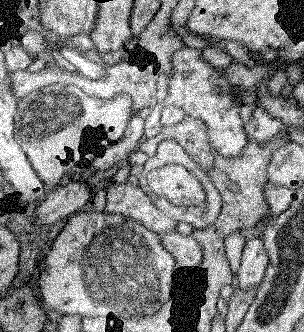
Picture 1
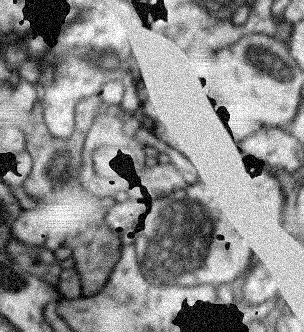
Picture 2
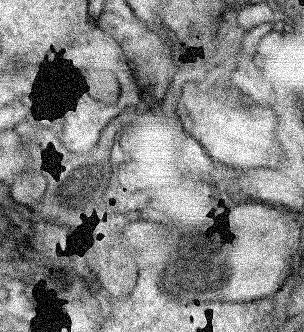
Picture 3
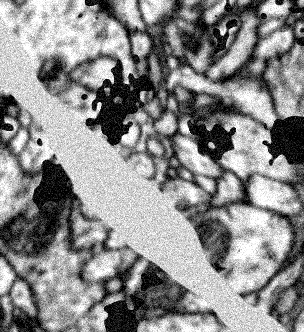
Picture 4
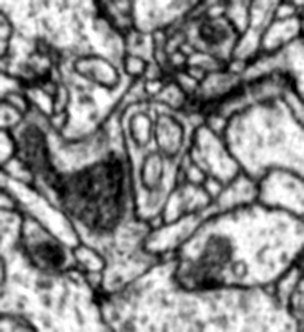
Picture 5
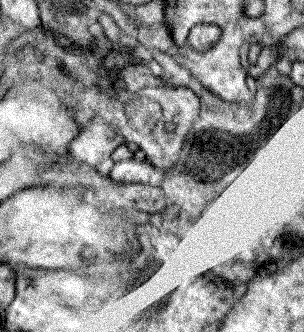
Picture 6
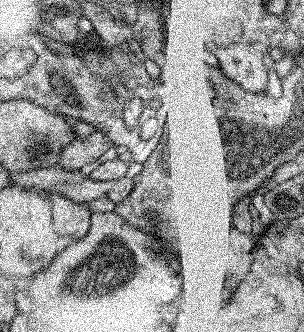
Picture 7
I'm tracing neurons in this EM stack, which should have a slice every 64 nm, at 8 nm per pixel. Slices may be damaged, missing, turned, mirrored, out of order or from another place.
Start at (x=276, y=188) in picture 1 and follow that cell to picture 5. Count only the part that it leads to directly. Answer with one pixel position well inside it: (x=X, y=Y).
(x=18, y=170)

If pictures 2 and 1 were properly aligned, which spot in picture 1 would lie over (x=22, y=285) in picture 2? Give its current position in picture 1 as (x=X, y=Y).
(x=254, y=320)

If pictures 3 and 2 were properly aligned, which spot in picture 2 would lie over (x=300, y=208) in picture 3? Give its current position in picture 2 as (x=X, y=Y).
(x=299, y=177)

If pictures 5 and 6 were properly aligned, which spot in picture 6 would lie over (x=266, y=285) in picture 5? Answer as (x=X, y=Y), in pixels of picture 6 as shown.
(x=47, y=270)

